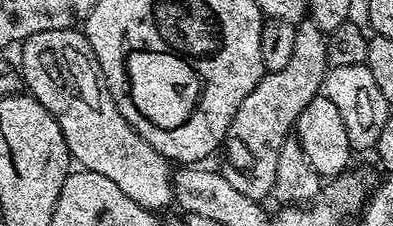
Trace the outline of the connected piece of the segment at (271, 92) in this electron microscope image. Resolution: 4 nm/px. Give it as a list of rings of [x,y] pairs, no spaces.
[[[309,19],[301,21],[294,27],[296,40],[294,41],[291,61],[281,71],[265,72],[262,74],[260,83],[248,91],[244,103],[240,103],[240,111],[232,115],[232,123],[226,132],[226,140],[220,150],[222,165],[220,171],[236,191],[248,195],[248,199],[262,203],[265,197],[269,198],[274,192],[276,183],[276,159],[280,155],[280,143],[284,143],[286,137],[291,136],[292,130],[298,124],[300,111],[312,103],[314,97],[319,96],[322,84],[326,78],[326,70],[331,68],[328,63],[328,47],[326,46],[326,34],[316,27]]]

